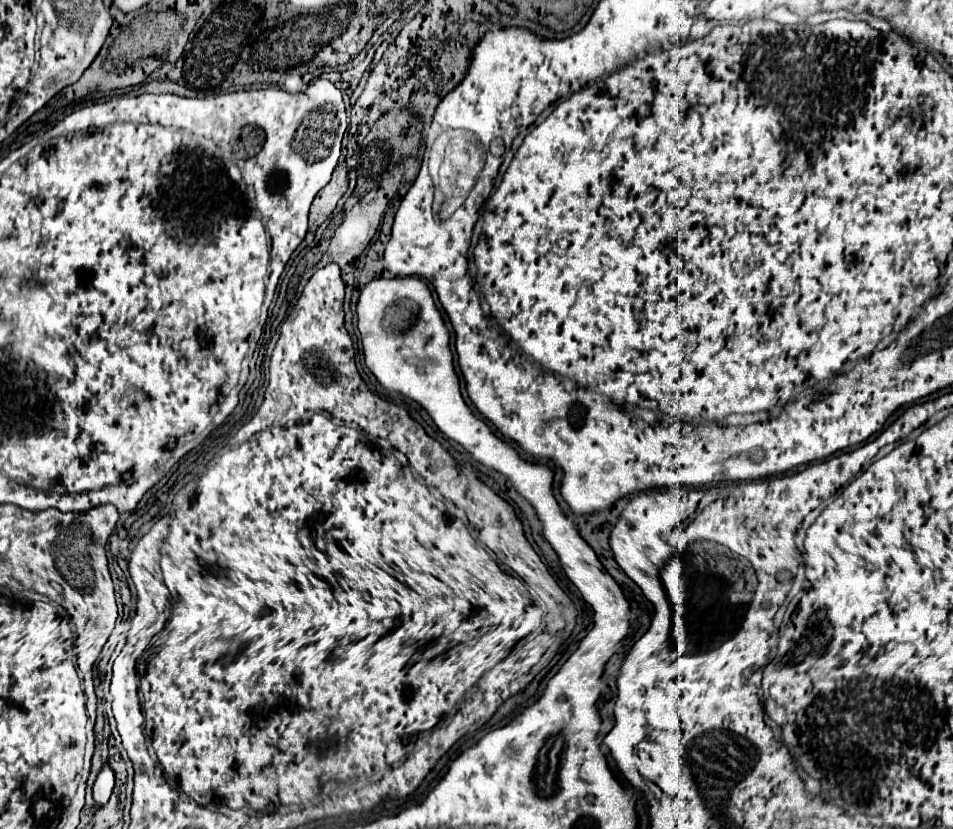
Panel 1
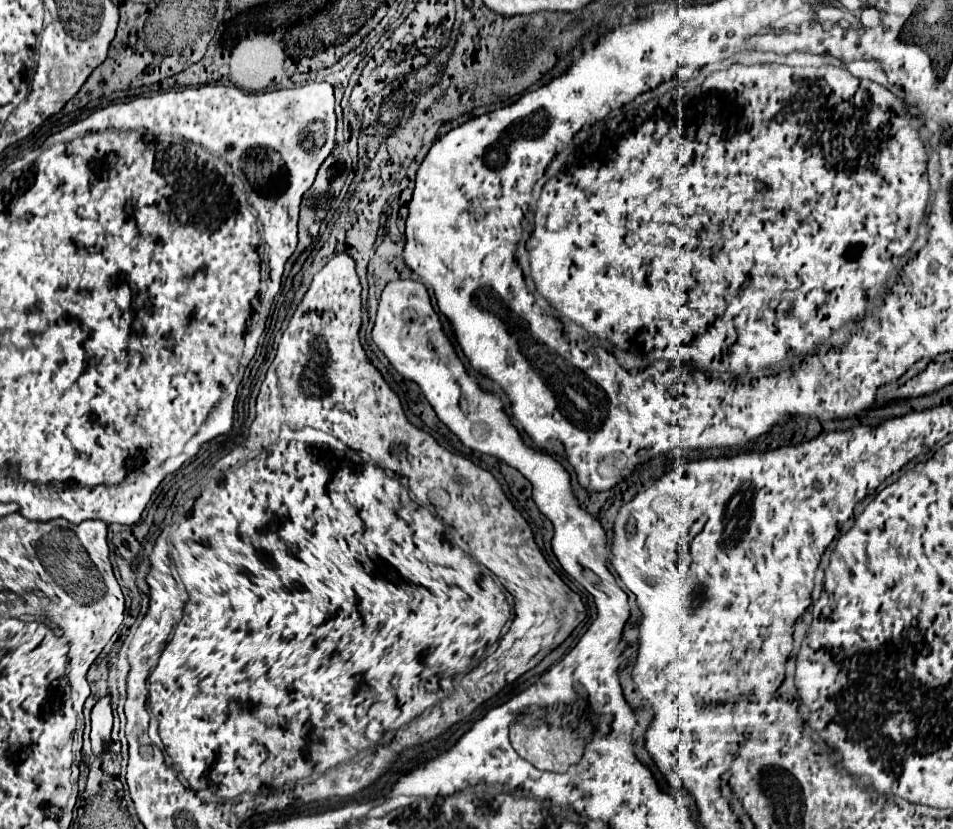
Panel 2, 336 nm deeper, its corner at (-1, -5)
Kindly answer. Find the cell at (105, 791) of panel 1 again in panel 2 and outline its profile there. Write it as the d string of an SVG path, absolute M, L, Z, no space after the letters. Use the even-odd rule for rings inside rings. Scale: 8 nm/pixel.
M103 696L91 710L91 746L93 756L103 754L105 744L109 742L113 728L113 714L111 714L111 696Z

